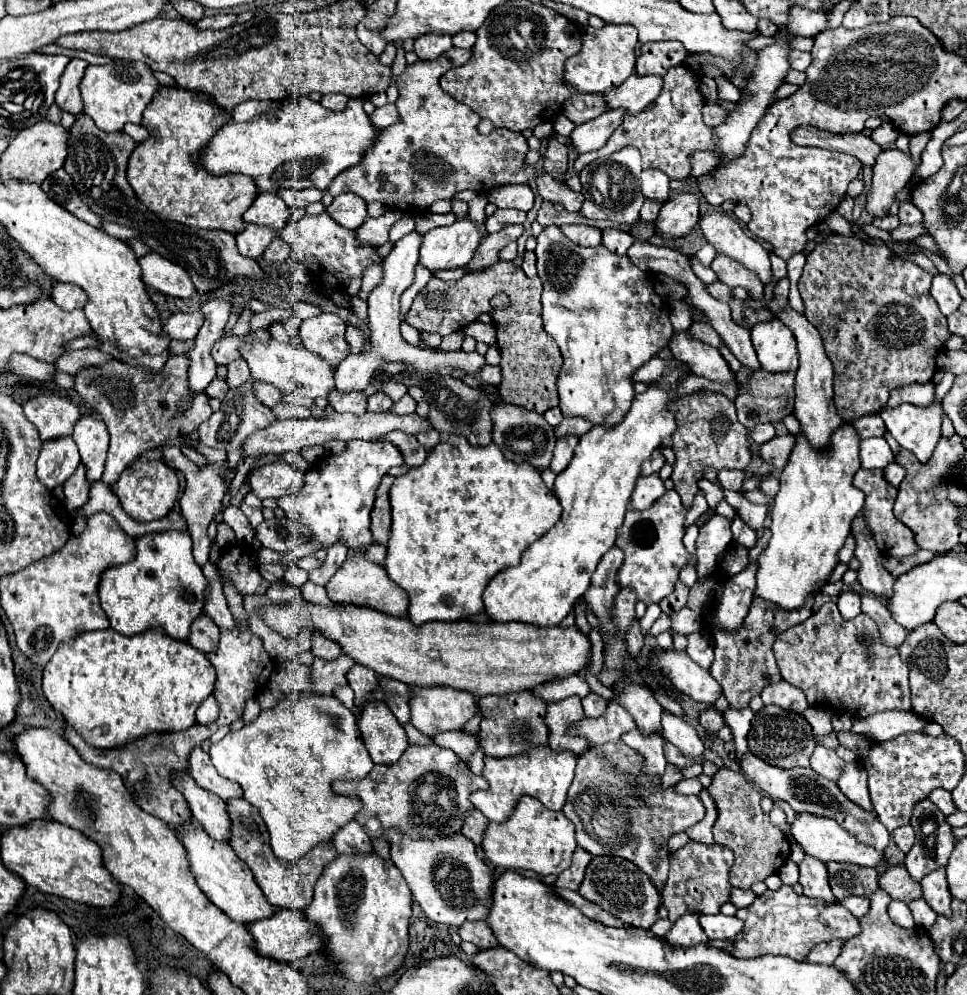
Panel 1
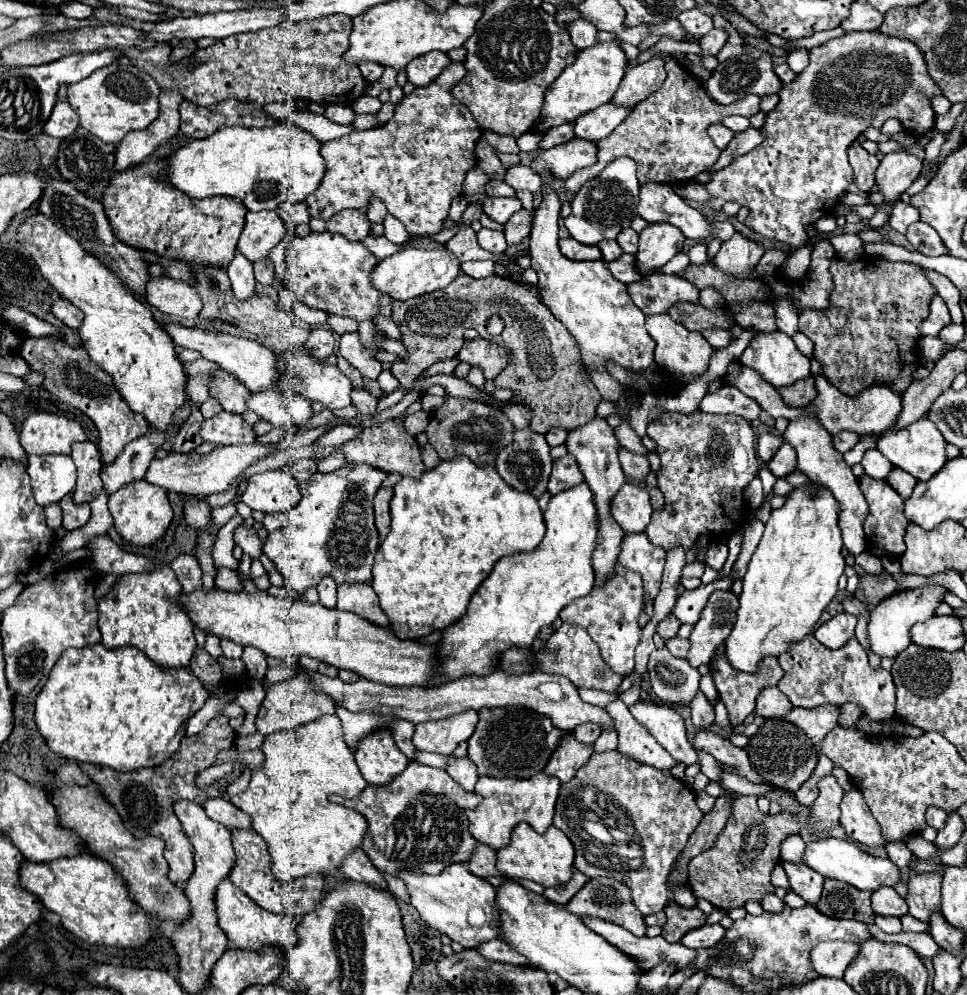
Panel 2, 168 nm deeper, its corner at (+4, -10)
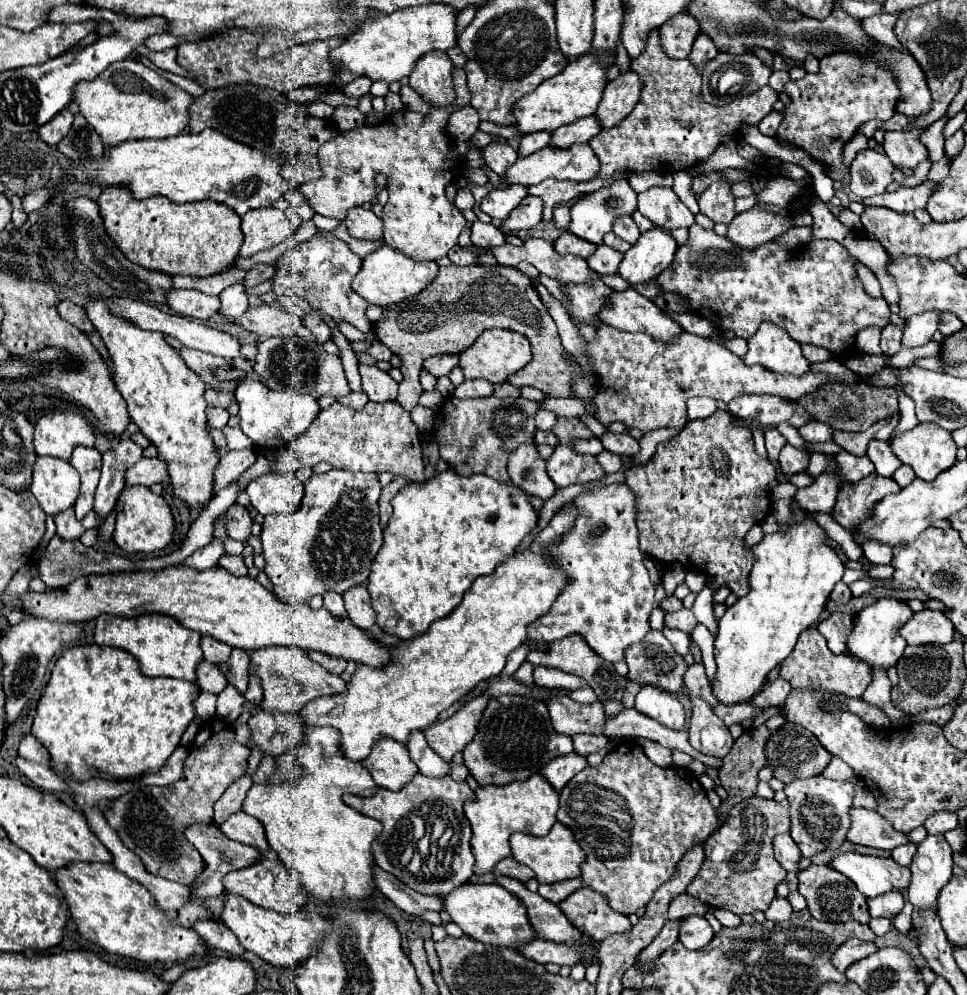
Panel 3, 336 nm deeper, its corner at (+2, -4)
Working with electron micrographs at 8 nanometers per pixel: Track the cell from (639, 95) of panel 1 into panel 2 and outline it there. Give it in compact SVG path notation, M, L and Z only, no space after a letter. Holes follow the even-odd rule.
M602 104L602 108L596 108L594 112L588 112L586 116L580 116L574 122L574 138L592 140L598 142L614 132L614 128L624 122L624 118L630 114L628 108L618 108L614 104Z

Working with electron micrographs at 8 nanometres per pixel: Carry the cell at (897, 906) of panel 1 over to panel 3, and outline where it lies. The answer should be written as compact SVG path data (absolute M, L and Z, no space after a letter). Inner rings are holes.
M870 918L868 926L874 930L876 936L882 936L882 934L886 934L892 928L892 922L888 918Z

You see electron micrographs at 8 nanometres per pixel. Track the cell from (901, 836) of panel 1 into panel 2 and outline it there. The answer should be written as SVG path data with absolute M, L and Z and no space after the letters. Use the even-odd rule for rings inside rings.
M890 842L886 846L886 852L888 852L888 858L898 866L898 868L906 868L912 860L912 852L902 844L902 842Z

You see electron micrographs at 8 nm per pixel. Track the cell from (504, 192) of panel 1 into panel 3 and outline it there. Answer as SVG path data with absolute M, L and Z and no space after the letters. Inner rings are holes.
M510 186L506 190L490 190L488 196L482 200L480 208L492 218L508 218L508 214L528 196L526 186Z

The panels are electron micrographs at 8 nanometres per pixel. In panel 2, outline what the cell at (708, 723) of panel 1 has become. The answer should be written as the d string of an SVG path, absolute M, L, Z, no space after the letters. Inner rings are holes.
M702 692L694 696L694 700L690 702L690 710L692 710L692 724L696 728L710 728L714 724L714 706Z

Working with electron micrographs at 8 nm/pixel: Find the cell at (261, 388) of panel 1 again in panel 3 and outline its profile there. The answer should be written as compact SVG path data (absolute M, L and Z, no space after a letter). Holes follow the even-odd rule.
M182 348L180 354L182 354L186 366L190 370L194 370L214 390L224 392L224 394L232 394L236 390L236 386L238 386L236 382L220 382L216 378L216 368L226 368L226 370L234 368L228 360L212 356L212 354L206 354L206 352L200 352L200 350L192 350L192 348Z

